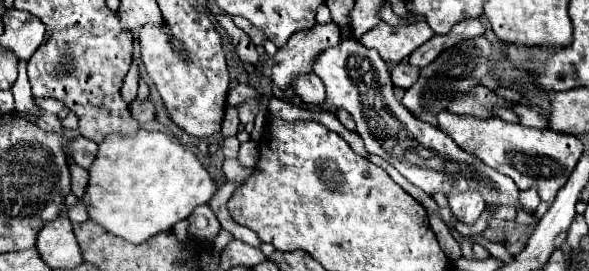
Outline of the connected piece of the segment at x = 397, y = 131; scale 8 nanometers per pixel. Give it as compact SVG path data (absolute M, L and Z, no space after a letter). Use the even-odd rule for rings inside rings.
M347 39L337 47L323 51L315 59L313 73L325 83L327 89L327 99L319 107L343 107L349 111L357 125L355 131L371 155L385 159L409 183L423 189L427 195L443 193L449 197L453 191L481 191L485 209L493 209L489 227L505 231L505 243L527 239L527 225L517 225L515 221L519 195L515 181L487 167L475 155L465 153L439 129L429 127L429 123L421 123L417 117L409 115L409 109L395 99L387 63L377 55L377 51L363 47L355 39Z

